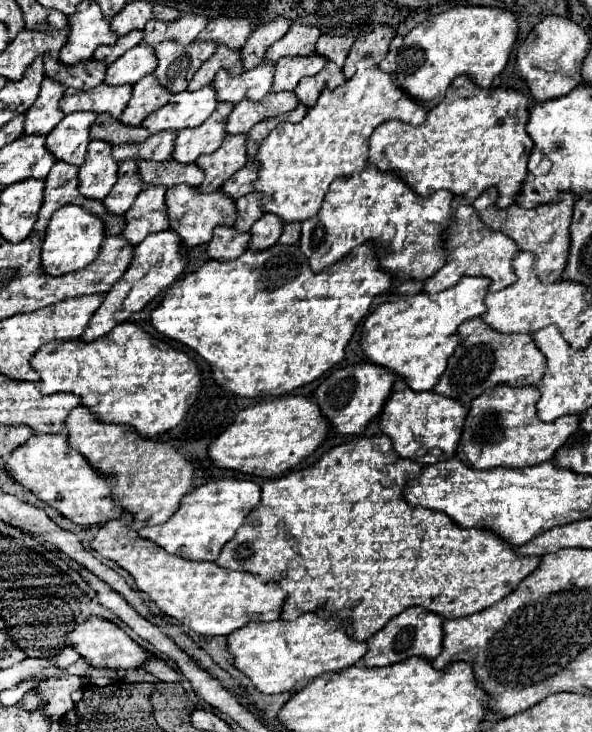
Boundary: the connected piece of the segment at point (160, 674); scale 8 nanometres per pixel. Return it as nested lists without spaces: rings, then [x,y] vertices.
[[[154,655],[148,657],[148,661],[142,665],[142,669],[148,671],[148,673],[152,673],[152,675],[154,675],[156,679],[160,679],[160,681],[178,683],[178,673],[172,671],[162,659],[158,659],[158,657],[154,657]]]

